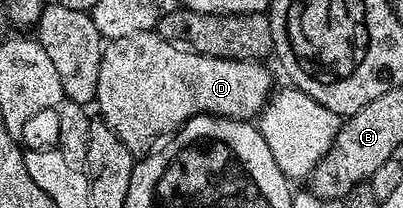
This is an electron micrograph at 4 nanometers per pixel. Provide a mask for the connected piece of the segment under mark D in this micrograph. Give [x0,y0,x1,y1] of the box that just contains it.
[94,30,272,156]

